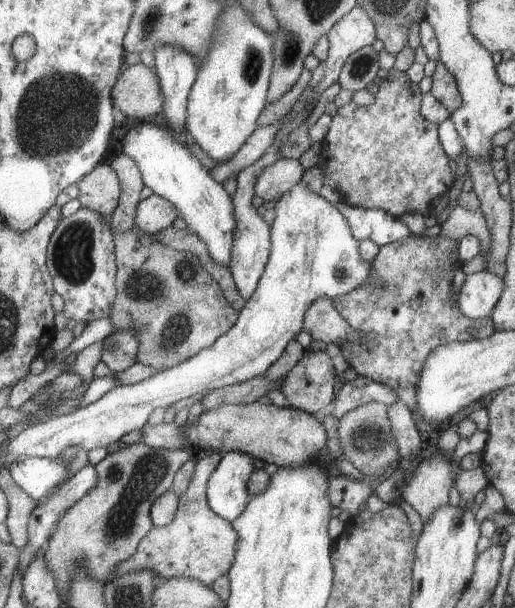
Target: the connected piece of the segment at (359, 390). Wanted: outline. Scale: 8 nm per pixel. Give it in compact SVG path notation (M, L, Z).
M359 375L355 380L349 380L343 384L332 402L329 412L340 419L349 411L371 401L381 402L389 407L397 400L400 398L390 386L379 384L379 382Z

